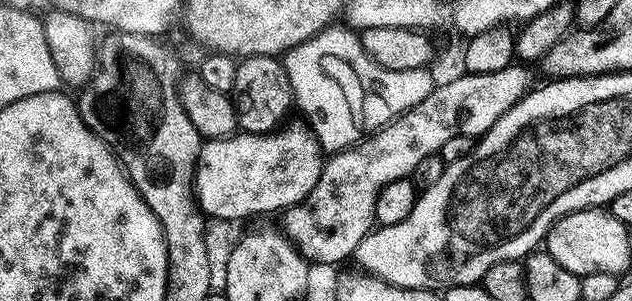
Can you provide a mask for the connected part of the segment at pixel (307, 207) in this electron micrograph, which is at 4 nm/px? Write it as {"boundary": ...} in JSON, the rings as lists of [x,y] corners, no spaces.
{"boundary":[[[514,64],[503,68],[494,74],[470,74],[466,72],[459,80],[451,80],[451,84],[434,86],[433,91],[415,108],[411,108],[405,114],[394,118],[388,126],[370,133],[368,137],[332,155],[333,158],[324,163],[321,175],[311,188],[311,192],[302,202],[296,202],[284,211],[285,218],[284,237],[296,247],[301,257],[310,263],[316,262],[341,262],[344,258],[352,259],[357,253],[357,246],[374,229],[377,217],[375,216],[375,200],[379,200],[379,192],[387,188],[400,178],[409,178],[417,169],[417,165],[427,156],[438,153],[447,140],[451,140],[457,133],[470,140],[480,139],[499,120],[499,116],[507,113],[519,99],[527,92],[527,74],[522,65]]]}

